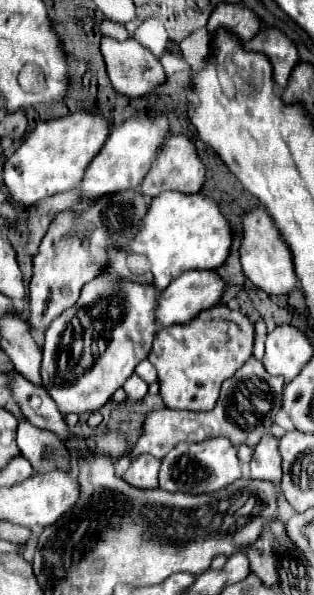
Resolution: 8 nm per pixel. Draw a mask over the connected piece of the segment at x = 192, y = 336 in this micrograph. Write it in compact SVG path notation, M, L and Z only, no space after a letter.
M217 304L213 308L201 310L193 320L187 324L171 324L161 328L155 334L155 346L149 352L149 360L155 364L161 384L161 398L167 408L173 410L213 410L215 402L219 400L221 384L239 370L247 358L253 356L253 338L255 328L243 312L229 310L225 304Z

